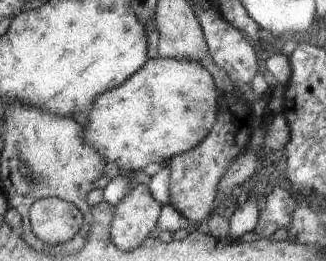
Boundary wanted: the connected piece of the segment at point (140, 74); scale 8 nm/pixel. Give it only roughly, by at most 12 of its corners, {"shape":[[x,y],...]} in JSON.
{"shape":[[197,61],[98,96],[83,138],[123,173],[194,149],[219,112]]}

